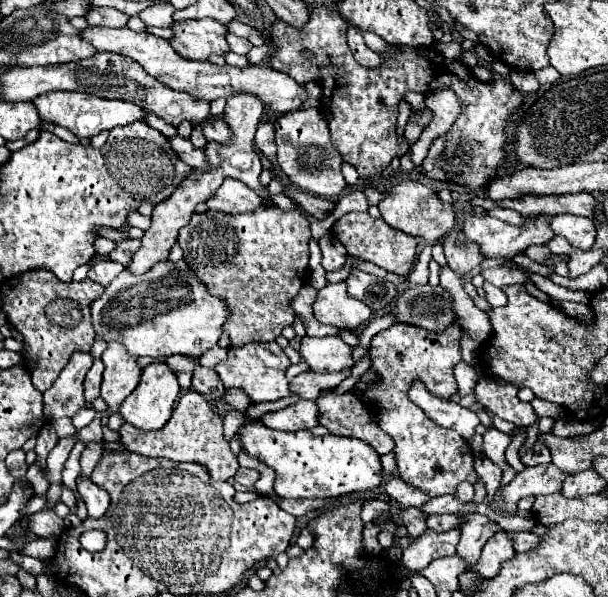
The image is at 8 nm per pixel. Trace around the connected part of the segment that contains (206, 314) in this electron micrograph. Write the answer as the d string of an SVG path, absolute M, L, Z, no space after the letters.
M160 261L150 271L134 277L122 271L104 295L91 305L91 316L96 335L104 341L122 343L132 355L170 357L196 355L214 347L222 335L222 325L228 319L224 299L208 293L208 287L194 277L186 261Z

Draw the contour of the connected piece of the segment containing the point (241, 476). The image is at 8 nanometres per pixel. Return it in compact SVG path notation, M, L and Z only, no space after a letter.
M238 469L238 473L234 475L236 483L246 485L246 487L252 487L258 481L258 477L260 477L260 473L256 469Z

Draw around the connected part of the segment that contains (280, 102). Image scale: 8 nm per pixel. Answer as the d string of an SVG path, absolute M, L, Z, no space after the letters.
M88 27L82 31L82 37L86 41L90 41L98 51L110 51L110 53L132 57L136 63L142 65L142 69L148 75L156 77L158 81L162 81L164 85L168 85L174 91L186 91L200 101L214 101L218 97L228 99L234 93L250 93L262 101L266 111L288 113L288 111L298 109L306 99L302 85L298 85L290 75L280 73L272 67L258 67L258 65L250 67L248 65L248 67L240 69L240 67L230 67L230 65L218 67L218 65L212 65L210 61L190 61L190 59L178 57L178 53L172 49L170 41L150 35L150 33L136 33L126 27L122 27L122 29Z

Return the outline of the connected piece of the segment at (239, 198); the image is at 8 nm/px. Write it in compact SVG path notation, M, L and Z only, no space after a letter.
M226 177L220 189L206 201L208 209L224 211L224 213L250 213L262 205L262 199L242 181Z

